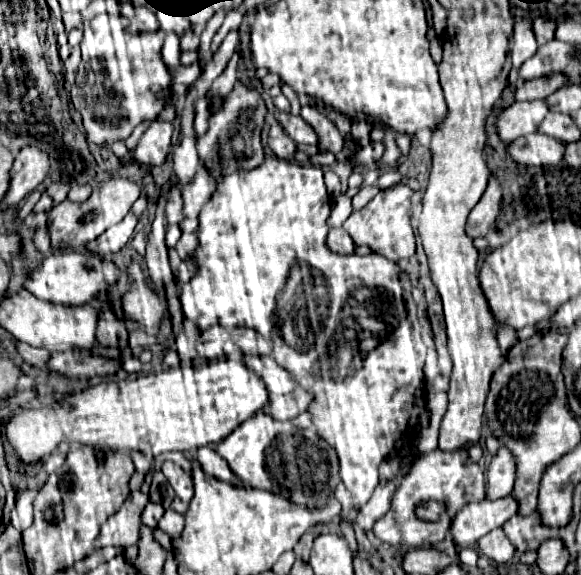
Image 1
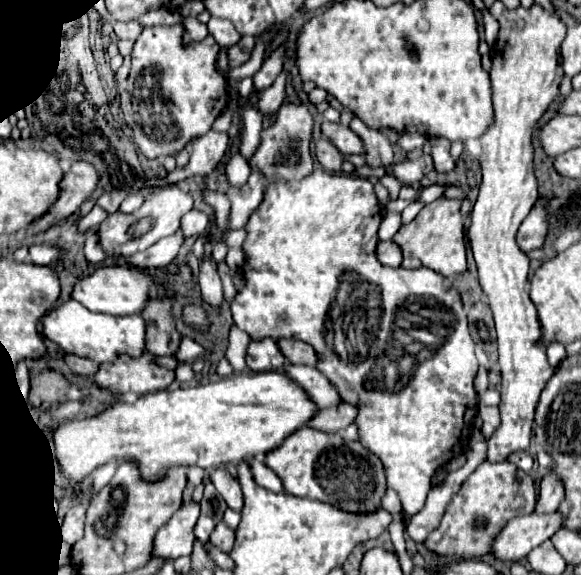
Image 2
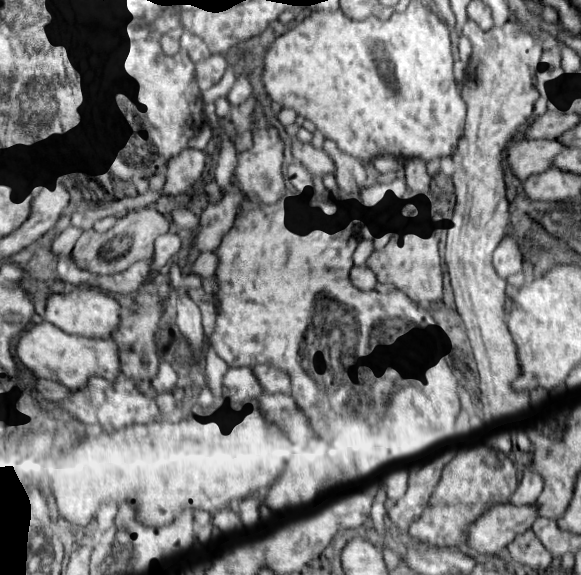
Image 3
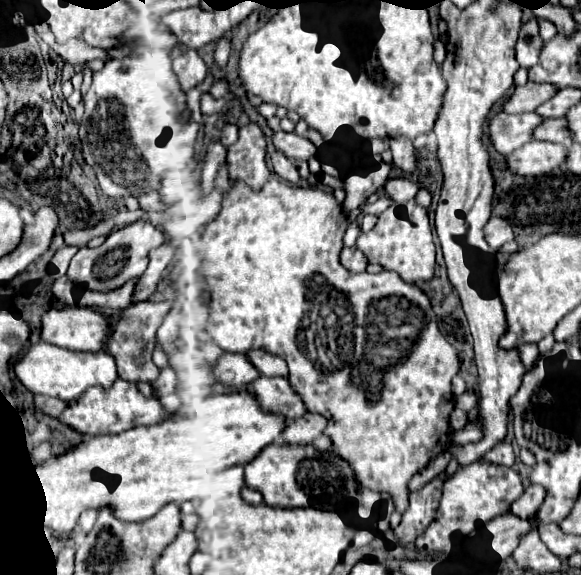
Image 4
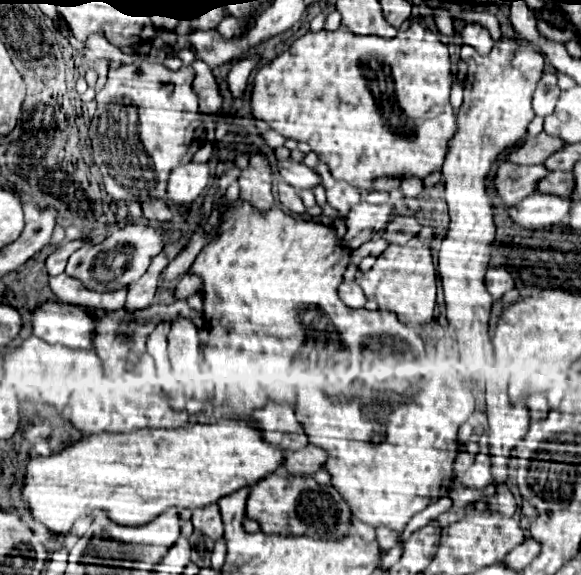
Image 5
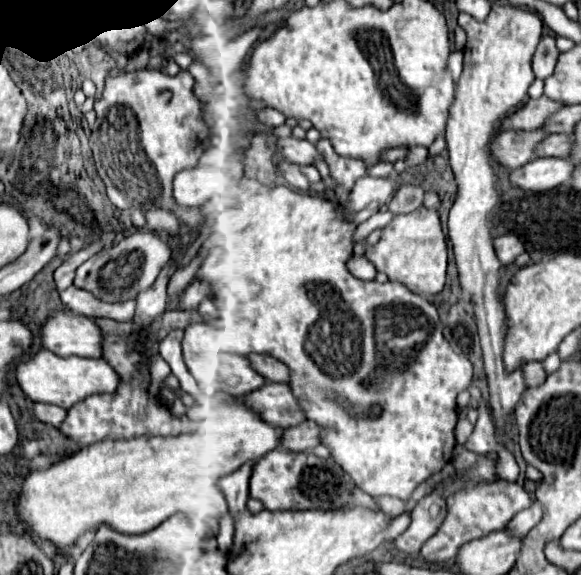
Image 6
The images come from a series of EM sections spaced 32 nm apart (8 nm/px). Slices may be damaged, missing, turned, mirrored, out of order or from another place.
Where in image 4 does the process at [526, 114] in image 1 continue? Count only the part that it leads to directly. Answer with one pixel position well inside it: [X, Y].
[508, 133]

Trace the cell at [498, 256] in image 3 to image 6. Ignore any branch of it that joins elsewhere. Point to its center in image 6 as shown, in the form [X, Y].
[508, 249]

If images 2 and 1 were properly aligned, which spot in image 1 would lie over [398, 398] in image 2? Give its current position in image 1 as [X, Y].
[347, 386]

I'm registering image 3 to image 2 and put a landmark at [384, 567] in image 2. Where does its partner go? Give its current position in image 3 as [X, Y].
[366, 556]

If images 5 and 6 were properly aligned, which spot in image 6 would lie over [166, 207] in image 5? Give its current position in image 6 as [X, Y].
[172, 214]

